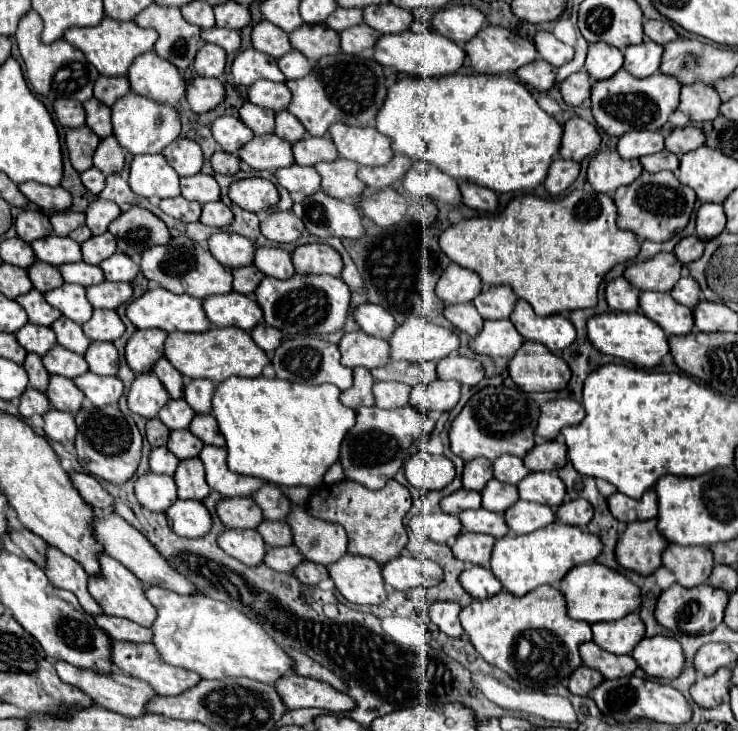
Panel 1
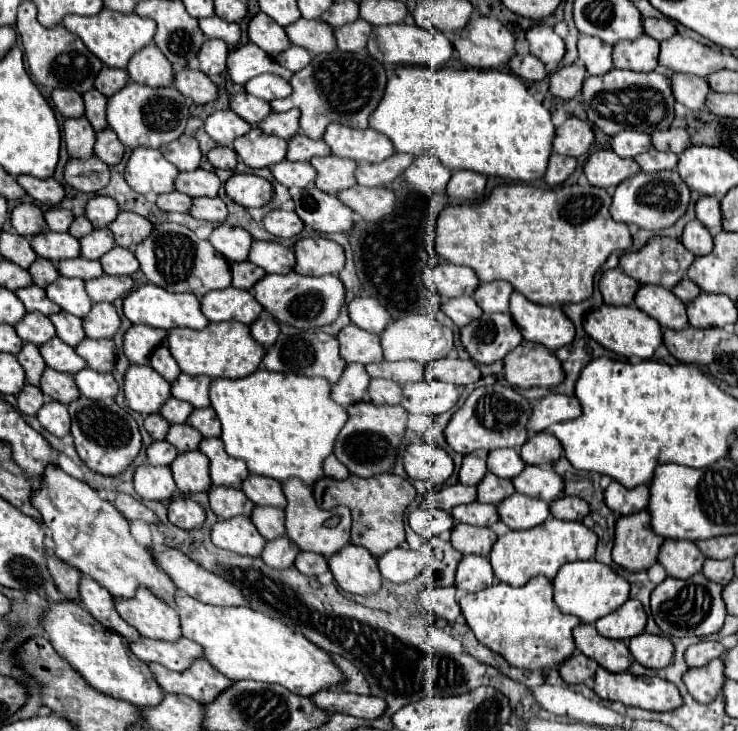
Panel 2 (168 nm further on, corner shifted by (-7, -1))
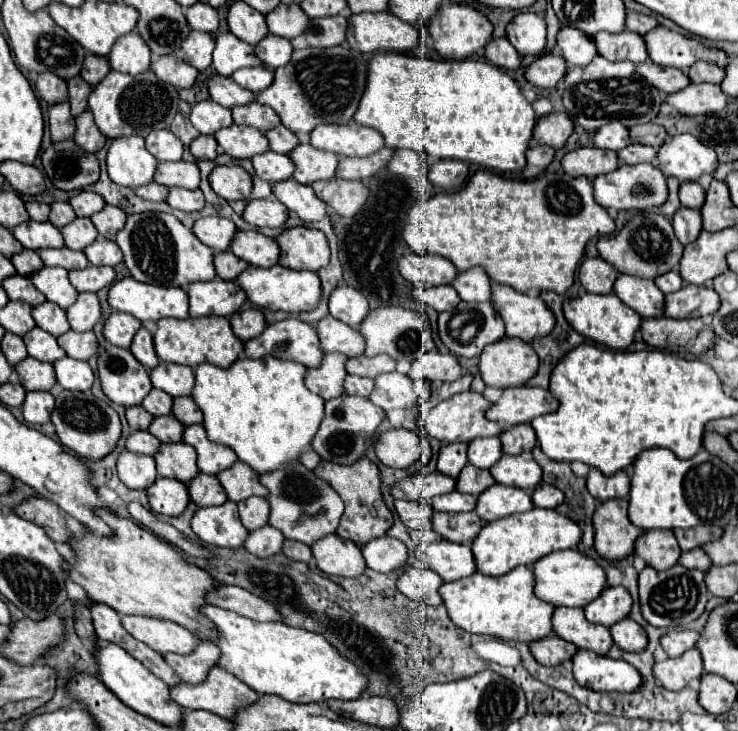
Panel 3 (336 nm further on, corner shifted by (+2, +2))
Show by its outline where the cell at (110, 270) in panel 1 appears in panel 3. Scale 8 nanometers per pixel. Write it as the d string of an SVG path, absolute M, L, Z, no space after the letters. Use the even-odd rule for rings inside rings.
M98 238L94 244L84 248L84 254L88 256L88 262L94 266L116 266L122 262L122 250L116 242Z

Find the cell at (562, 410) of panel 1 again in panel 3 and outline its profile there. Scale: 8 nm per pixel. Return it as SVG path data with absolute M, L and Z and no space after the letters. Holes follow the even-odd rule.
M518 386L518 388L504 388L502 396L494 402L494 408L486 412L486 418L504 426L514 426L530 422L536 416L554 412L556 408L558 402L548 390Z

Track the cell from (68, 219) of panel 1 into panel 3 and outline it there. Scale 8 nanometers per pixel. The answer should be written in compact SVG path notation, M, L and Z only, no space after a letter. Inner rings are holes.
M26 202L26 210L28 210L30 218L36 222L46 222L48 214L50 214L50 206L44 202Z

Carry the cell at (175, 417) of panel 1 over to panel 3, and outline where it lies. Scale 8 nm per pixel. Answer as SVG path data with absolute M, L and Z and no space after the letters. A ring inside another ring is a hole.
M150 390L150 394L142 400L142 406L152 416L166 416L172 410L172 396L168 396L162 390Z

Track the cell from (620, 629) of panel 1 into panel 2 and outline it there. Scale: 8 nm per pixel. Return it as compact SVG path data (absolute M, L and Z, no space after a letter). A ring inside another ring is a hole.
M629 599L611 615L599 619L595 627L607 639L629 641L645 631L645 623L647 623L647 615L643 611L643 605L637 599Z

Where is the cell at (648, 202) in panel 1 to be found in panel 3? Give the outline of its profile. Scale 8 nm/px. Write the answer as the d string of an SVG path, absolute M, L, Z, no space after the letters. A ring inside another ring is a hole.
M620 164L616 172L608 172L604 176L596 176L592 180L594 184L594 198L600 206L608 210L646 210L650 206L660 206L668 198L666 178L662 172L658 172L652 164Z

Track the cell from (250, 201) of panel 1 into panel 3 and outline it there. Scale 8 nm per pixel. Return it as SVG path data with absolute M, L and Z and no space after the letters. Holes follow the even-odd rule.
M216 166L212 168L208 182L212 190L228 202L248 200L252 192L252 178L242 166Z

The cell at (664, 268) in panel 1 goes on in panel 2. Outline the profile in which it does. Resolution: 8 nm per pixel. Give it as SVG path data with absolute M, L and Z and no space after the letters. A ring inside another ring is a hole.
M653 237L641 251L621 255L621 269L641 285L659 285L673 289L691 267L695 255L681 241L669 237Z

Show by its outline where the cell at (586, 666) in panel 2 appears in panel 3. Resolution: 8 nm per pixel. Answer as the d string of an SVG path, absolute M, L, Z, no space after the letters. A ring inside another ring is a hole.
M552 634L546 640L536 640L534 644L530 644L530 652L542 666L556 666L568 662L574 656L576 646Z

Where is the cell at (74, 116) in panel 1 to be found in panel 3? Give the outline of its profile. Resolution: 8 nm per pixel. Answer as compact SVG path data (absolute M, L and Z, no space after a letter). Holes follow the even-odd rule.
M42 72L36 78L36 90L48 104L56 104L66 100L66 82L60 76L54 76L52 72Z

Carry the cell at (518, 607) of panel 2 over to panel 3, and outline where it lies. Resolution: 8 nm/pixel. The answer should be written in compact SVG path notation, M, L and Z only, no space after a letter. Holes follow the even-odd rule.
M514 568L506 576L486 576L482 572L474 572L466 580L444 582L438 588L442 602L448 610L450 620L472 634L488 634L502 640L518 640L532 642L552 634L552 612L554 606L538 600L534 596L534 576L530 568Z

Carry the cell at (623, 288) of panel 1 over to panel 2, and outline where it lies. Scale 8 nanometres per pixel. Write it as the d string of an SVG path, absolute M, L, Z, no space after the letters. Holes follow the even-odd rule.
M613 269L603 273L599 289L607 305L631 305L639 289L639 283L625 275L621 269Z

